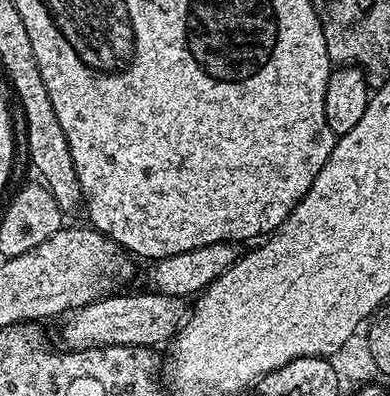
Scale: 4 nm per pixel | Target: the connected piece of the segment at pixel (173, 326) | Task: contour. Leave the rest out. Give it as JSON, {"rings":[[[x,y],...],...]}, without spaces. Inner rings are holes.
{"rings":[[[116,292],[98,302],[78,306],[62,319],[62,345],[69,350],[88,350],[94,346],[150,346],[170,343],[187,321],[189,306],[184,299],[168,294],[123,294]]]}

